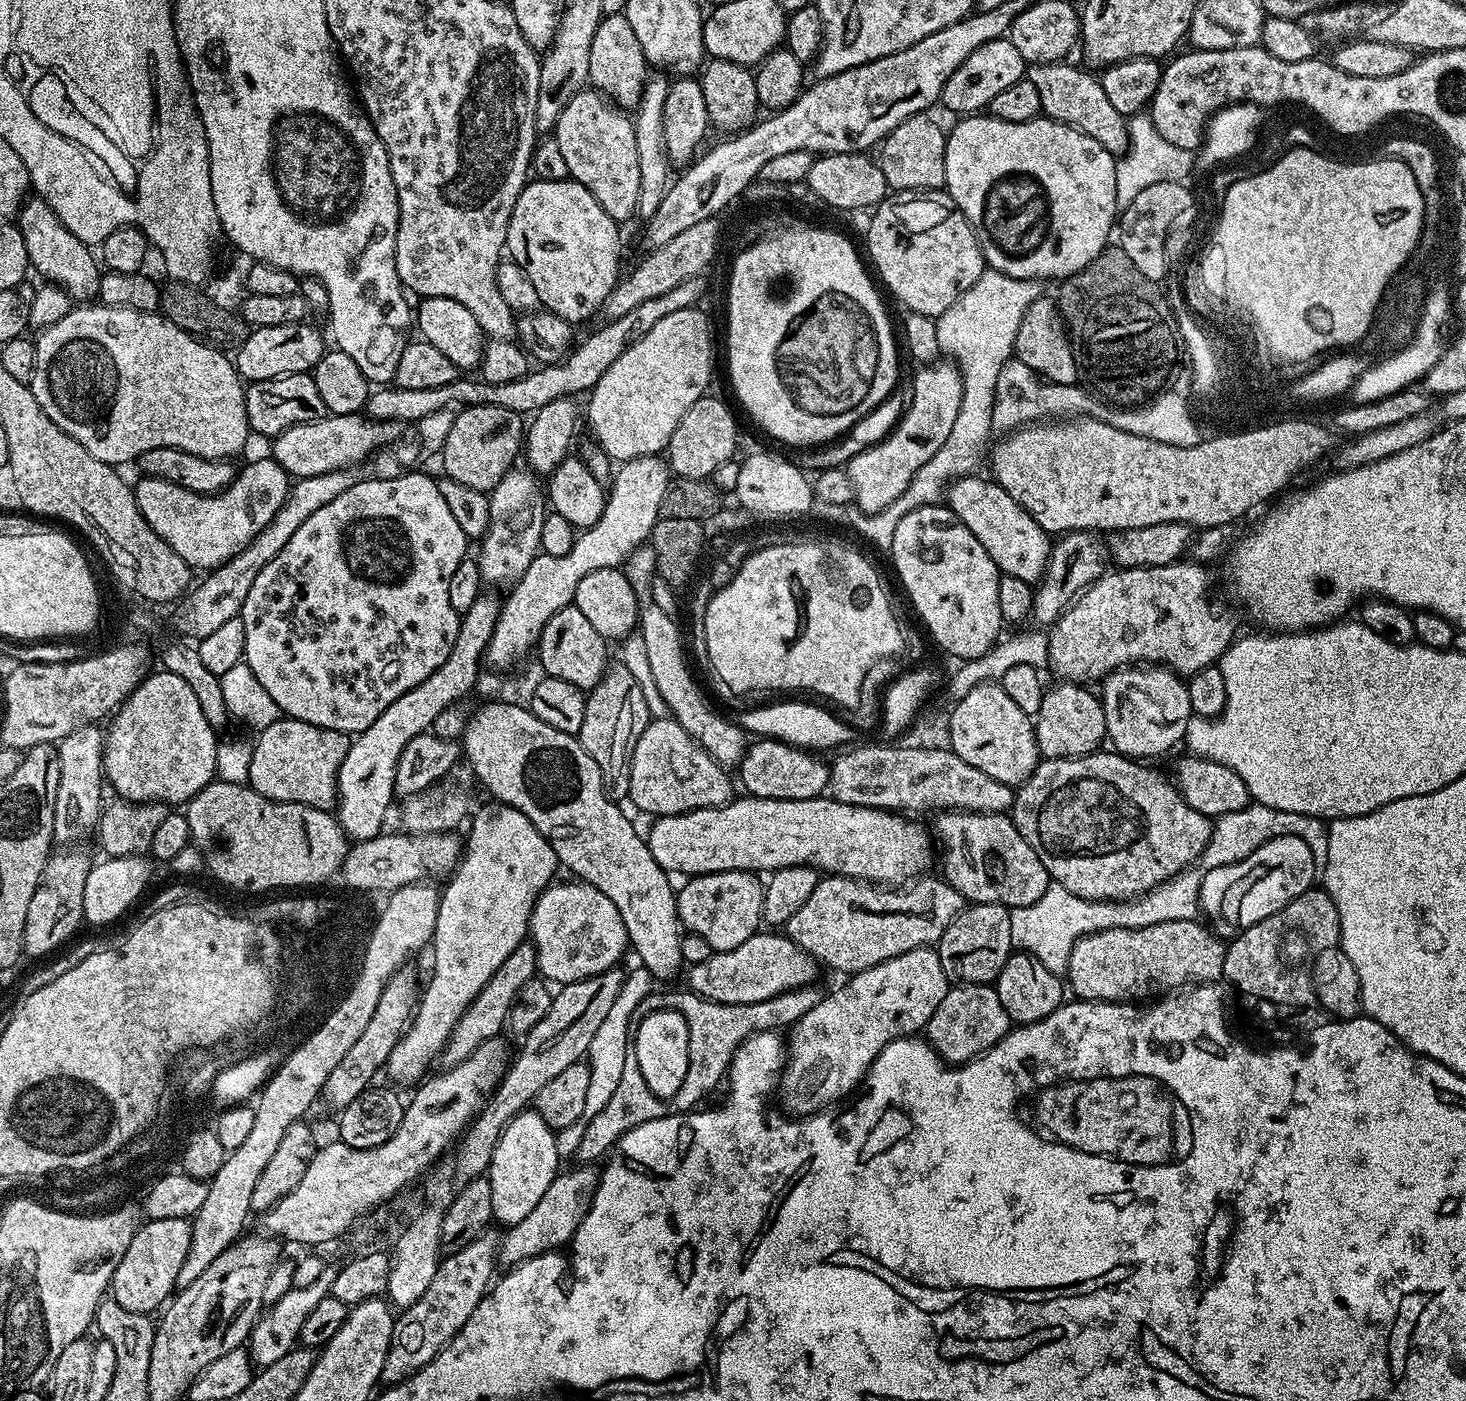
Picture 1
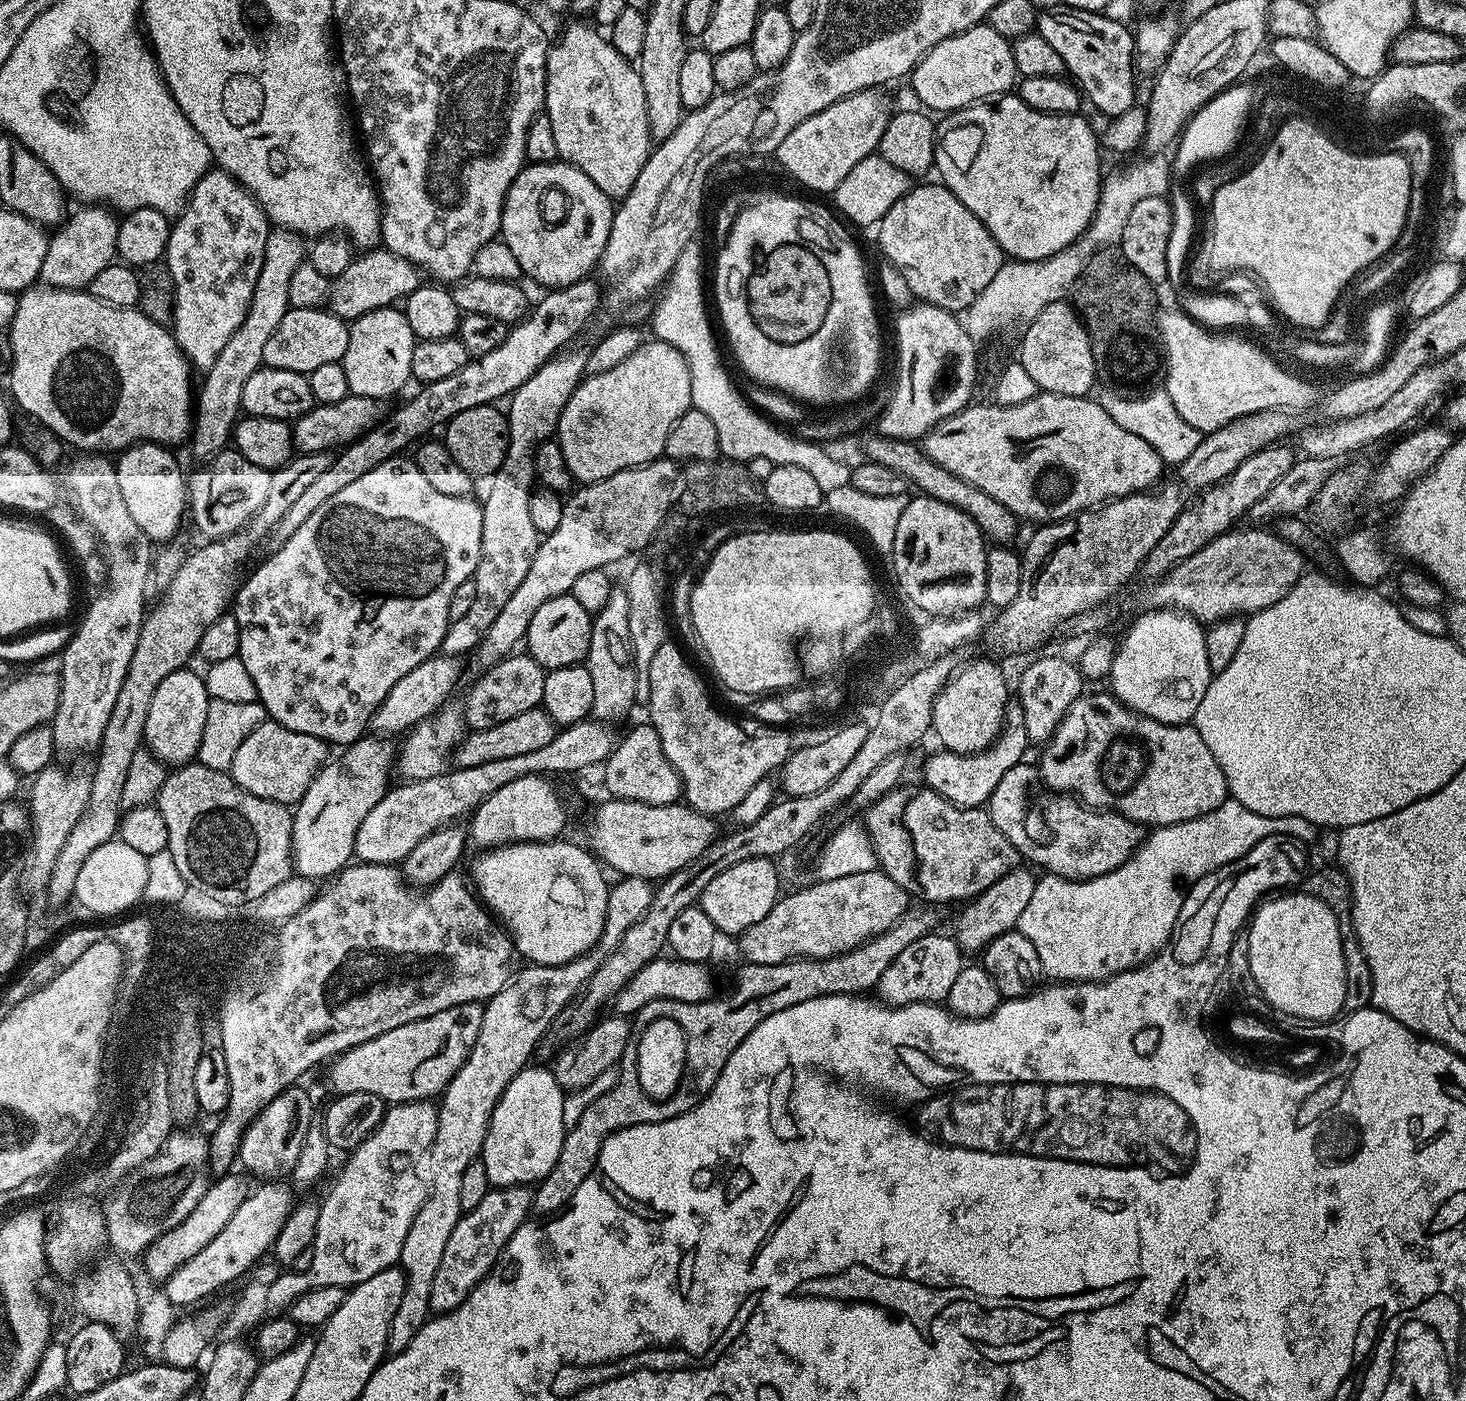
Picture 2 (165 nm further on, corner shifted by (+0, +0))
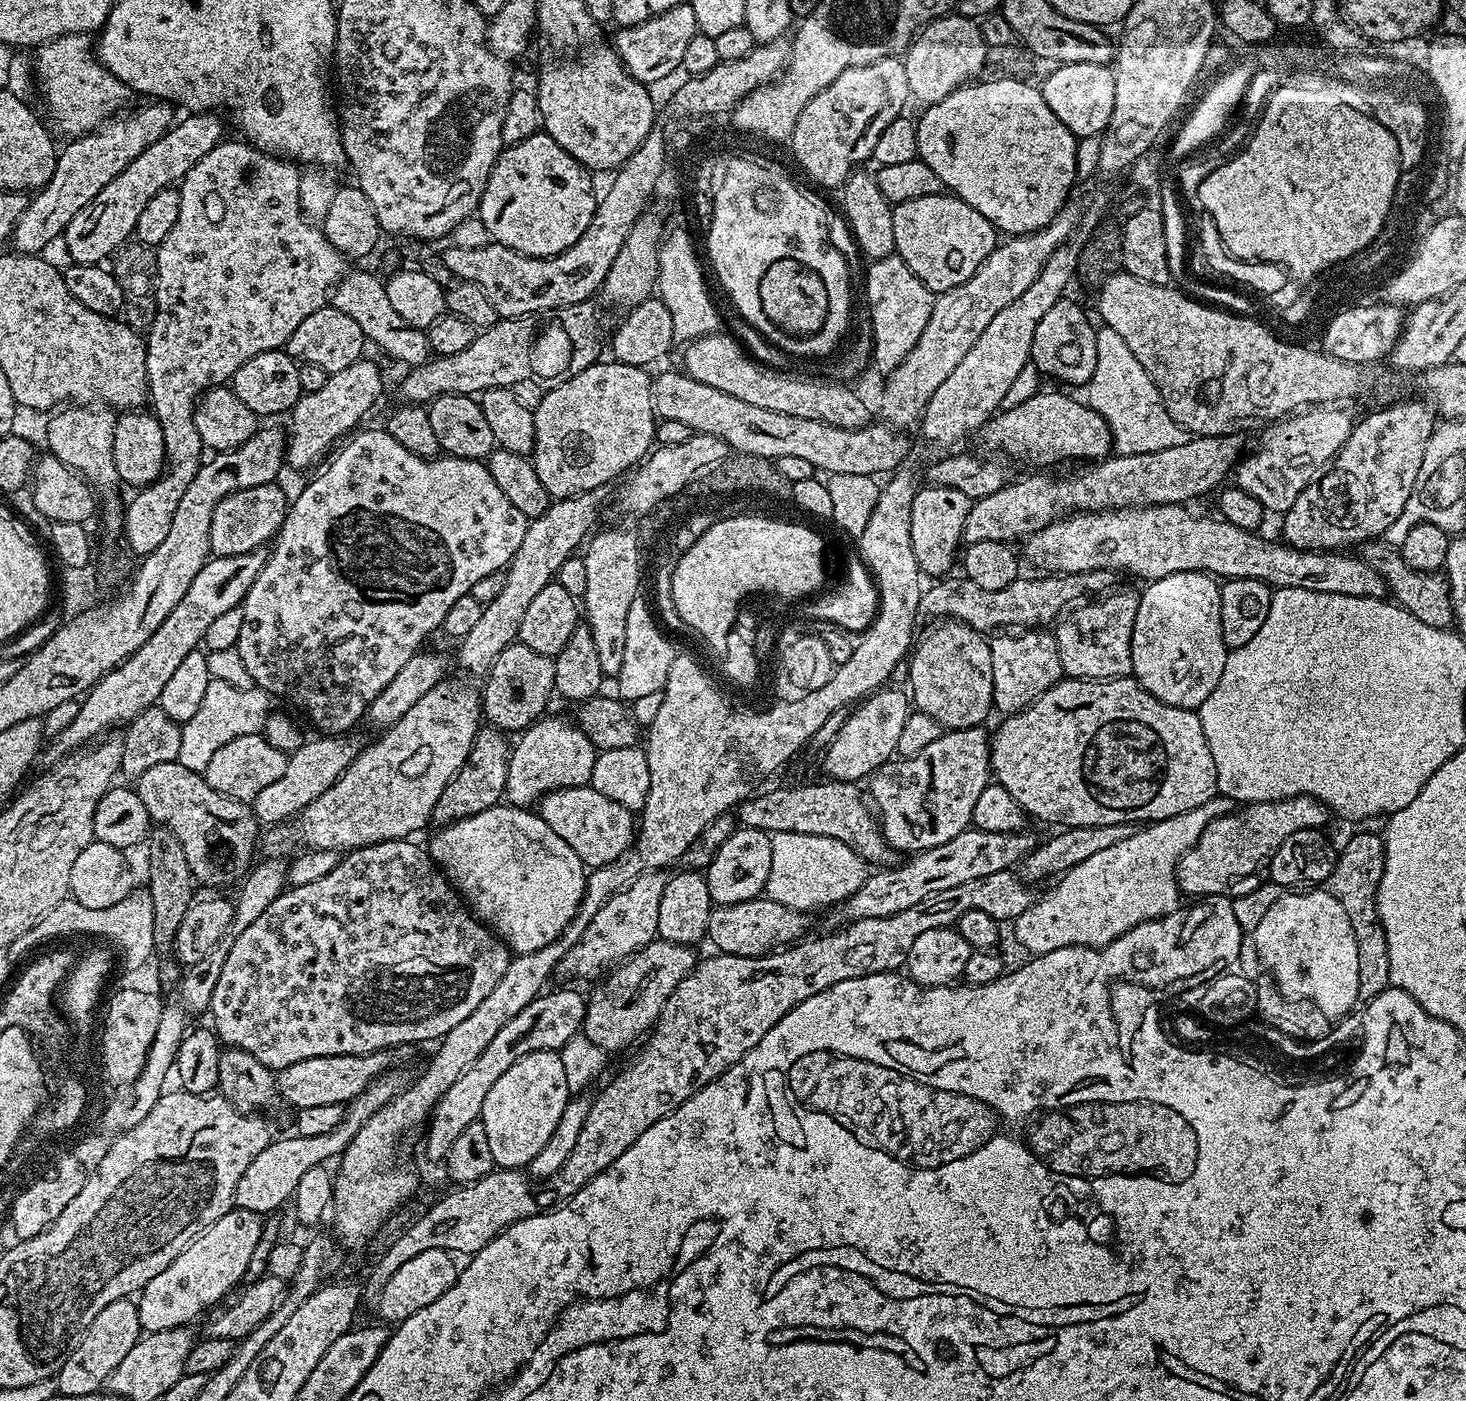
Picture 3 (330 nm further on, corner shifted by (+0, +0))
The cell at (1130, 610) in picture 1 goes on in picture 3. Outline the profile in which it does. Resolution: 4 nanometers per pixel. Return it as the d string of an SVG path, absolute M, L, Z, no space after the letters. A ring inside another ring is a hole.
M1423 399L1407 400L1380 406L1377 412L1355 421L1348 441L1340 447L1340 452L1329 467L1319 477L1298 494L1294 506L1283 513L1285 544L1310 551L1327 552L1329 550L1348 550L1351 544L1357 546L1365 542L1375 541L1383 537L1384 532L1402 514L1402 506L1414 490L1414 482L1418 478L1418 470L1422 470L1422 458L1426 454L1426 442L1430 442L1430 434L1438 420L1433 409Z

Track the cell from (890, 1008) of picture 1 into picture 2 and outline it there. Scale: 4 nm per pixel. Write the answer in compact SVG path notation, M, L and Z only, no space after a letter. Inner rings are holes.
M929 934L918 938L918 942L910 942L890 966L882 973L882 978L874 989L875 995L889 1006L902 1004L940 1004L947 1001L950 986L958 979L961 968L966 960L955 939L951 935L936 936Z

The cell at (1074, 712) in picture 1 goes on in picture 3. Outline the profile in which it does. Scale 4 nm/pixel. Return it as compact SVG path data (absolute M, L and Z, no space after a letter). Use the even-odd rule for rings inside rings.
M1024 630L1019 634L996 634L991 637L990 662L994 670L992 703L1000 714L1011 714L1029 708L1046 690L1065 679L1056 638L1048 630Z

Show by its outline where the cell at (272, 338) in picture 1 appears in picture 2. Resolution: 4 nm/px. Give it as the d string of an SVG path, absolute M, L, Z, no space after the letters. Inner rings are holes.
M289 307L286 318L278 322L274 334L270 334L264 351L264 364L278 370L294 370L305 374L326 366L326 362L335 364L343 361L348 345L349 325L332 312L319 308Z

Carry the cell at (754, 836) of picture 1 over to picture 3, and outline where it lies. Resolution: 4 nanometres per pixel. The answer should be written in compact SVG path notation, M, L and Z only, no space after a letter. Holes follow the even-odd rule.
M591 786L559 788L546 794L538 801L538 815L589 869L619 860L633 847L638 827L637 817L631 810L606 798L606 794L598 794Z

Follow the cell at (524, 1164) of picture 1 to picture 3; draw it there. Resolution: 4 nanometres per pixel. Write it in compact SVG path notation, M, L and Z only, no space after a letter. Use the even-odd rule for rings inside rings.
M535 1052L526 1054L526 1058L518 1058L490 1091L486 1094L486 1102L482 1102L482 1114L479 1123L486 1126L486 1138L490 1142L490 1151L494 1154L496 1168L527 1169L528 1164L546 1146L550 1134L554 1134L554 1126L558 1126L558 1118L562 1118L562 1110L566 1110L566 1102L570 1093L566 1084L565 1067L559 1052Z

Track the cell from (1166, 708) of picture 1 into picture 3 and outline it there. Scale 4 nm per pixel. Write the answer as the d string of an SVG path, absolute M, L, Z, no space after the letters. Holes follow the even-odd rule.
M1204 571L1180 572L1168 574L1164 578L1151 581L1146 588L1148 589L1146 589L1145 592L1141 591L1139 593L1140 601L1138 602L1138 614L1134 618L1134 634L1132 635L1132 645L1130 646L1130 654L1132 655L1132 676L1147 692L1154 694L1154 698L1158 698L1170 706L1190 708L1193 710L1199 709L1200 704L1206 702L1206 698L1210 698L1210 690L1214 690L1214 686L1218 686L1218 678L1222 678L1222 670L1226 667L1226 658L1230 651L1222 638L1220 584Z

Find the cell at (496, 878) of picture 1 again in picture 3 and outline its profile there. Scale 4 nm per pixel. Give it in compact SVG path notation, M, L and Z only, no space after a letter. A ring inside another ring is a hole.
M545 715L535 720L529 728L519 733L517 744L511 745L508 753L508 769L506 770L506 786L504 794L509 805L517 808L531 809L542 797L559 788L583 788L591 781L594 762L598 750L586 738L579 724L571 719L563 720L560 716Z

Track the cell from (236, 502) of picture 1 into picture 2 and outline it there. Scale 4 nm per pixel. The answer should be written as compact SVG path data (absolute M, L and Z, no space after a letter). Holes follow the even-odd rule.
M137 442L119 453L115 461L126 510L130 510L134 522L138 522L138 530L145 532L153 542L175 541L184 516L186 520L186 476L180 473L175 458L168 452L171 451L162 444Z

